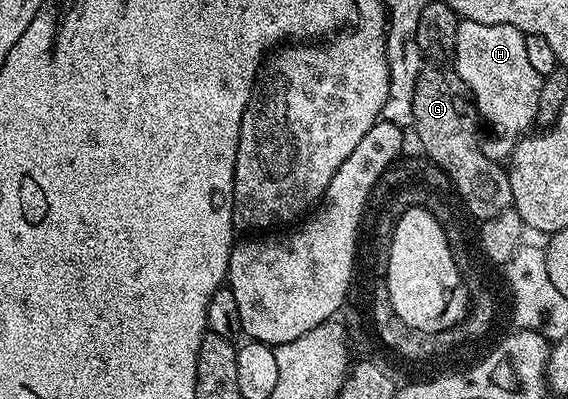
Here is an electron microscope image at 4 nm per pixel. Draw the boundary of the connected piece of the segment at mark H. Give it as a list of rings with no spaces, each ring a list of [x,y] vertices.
[[[461,20],[457,26],[452,63],[457,64],[456,79],[469,87],[473,102],[482,121],[489,123],[493,137],[484,141],[487,158],[504,161],[512,153],[521,137],[534,127],[539,110],[539,90],[543,77],[535,74],[527,58],[525,33],[515,26],[496,24],[487,26],[483,22]]]

